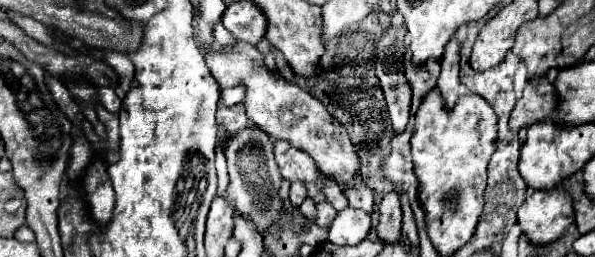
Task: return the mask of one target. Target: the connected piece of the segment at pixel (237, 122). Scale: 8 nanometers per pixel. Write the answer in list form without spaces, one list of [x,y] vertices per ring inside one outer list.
[[[220,100],[218,112],[216,112],[216,122],[226,128],[228,136],[234,136],[234,134],[238,134],[244,128],[250,128],[250,122],[248,122],[248,118],[244,114],[244,104],[242,102],[238,102],[234,106],[226,106]]]

